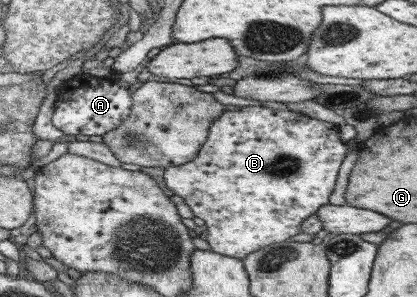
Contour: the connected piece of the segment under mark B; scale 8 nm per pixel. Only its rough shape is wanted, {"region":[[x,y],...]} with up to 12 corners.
{"region":[[224,112],[162,180],[243,259],[298,234],[346,151],[326,121]]}

